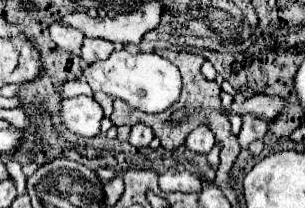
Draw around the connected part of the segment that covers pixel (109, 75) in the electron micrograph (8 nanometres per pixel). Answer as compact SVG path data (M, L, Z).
M125 47L113 51L105 61L91 63L83 75L93 91L103 91L125 101L131 109L145 113L167 111L177 101L177 91L181 91L181 75L171 61L157 53L143 53Z

